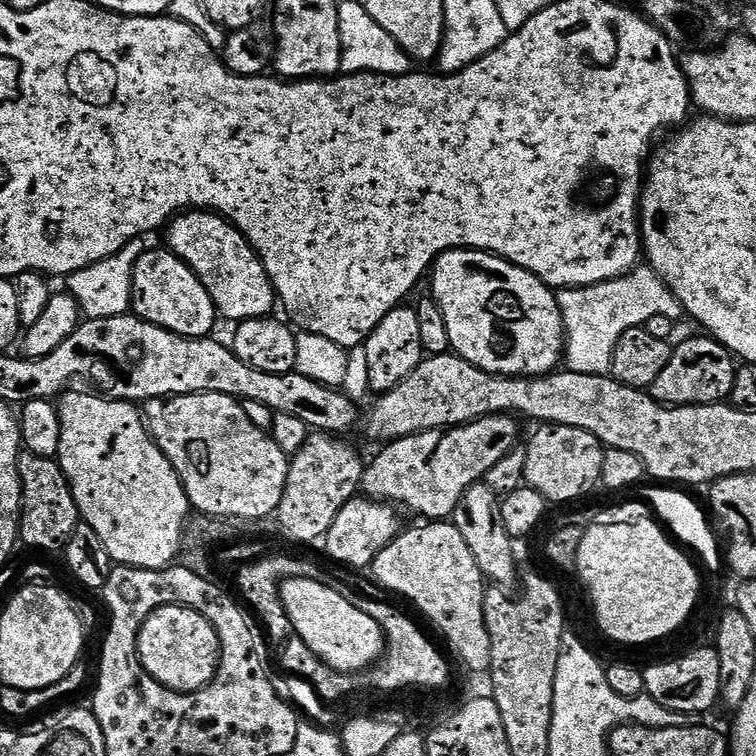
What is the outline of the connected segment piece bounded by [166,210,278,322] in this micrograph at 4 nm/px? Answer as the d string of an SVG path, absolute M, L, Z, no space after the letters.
M189 210L177 215L167 225L167 251L173 252L186 266L190 266L192 273L206 286L210 298L214 302L217 313L231 322L242 320L262 320L273 315L272 307L277 307L278 297L272 286L272 280L266 274L264 264L260 261L256 251L252 249L248 239L242 235L233 224L229 224L222 216L207 210Z

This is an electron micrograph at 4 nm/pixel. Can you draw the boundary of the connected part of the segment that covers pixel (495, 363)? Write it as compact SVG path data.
M454 248L450 252L444 252L438 257L436 263L430 269L430 296L436 301L442 310L442 318L446 318L446 330L450 333L451 351L461 356L466 362L470 362L475 368L489 372L492 376L507 376L509 378L535 378L549 375L561 367L564 358L564 319L560 313L560 303L556 300L556 292L543 284L534 274L530 274L517 264L512 264L500 256L494 256L490 252L478 252L474 248Z

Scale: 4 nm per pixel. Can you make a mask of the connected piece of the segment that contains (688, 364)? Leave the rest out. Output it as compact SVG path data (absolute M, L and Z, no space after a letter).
M699 334L693 340L684 340L672 349L670 362L662 374L654 378L650 395L657 404L683 406L685 404L719 404L732 395L738 367L731 352L707 335Z

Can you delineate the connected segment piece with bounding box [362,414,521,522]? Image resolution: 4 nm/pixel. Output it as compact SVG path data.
M511 414L499 416L483 416L481 420L471 420L468 424L460 424L456 428L443 432L420 432L416 436L407 436L401 440L394 440L383 445L384 448L371 461L367 461L364 469L362 492L367 499L377 502L387 502L401 509L409 508L416 516L424 516L428 522L444 522L451 517L452 511L458 506L462 494L470 486L481 483L484 475L501 458L506 458L510 450L514 450L521 443L520 428L517 417Z

